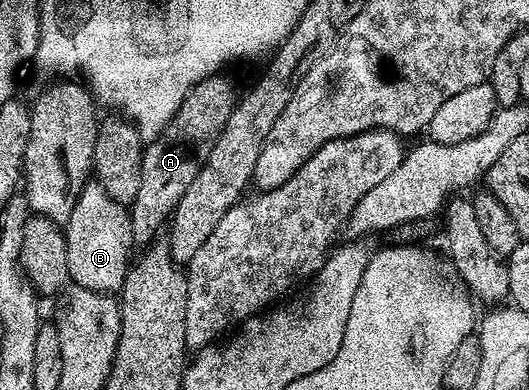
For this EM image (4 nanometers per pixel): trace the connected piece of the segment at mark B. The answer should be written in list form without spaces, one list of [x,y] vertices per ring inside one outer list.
[[[92,181],[80,190],[78,201],[74,201],[74,211],[70,213],[67,223],[63,224],[62,230],[66,241],[69,280],[86,289],[119,292],[130,266],[128,250],[134,247],[129,208],[114,201],[106,189]]]

